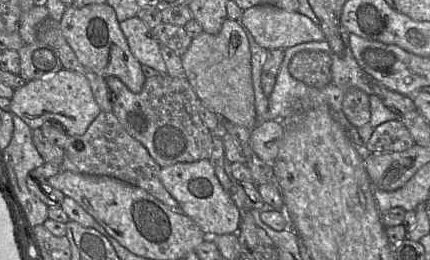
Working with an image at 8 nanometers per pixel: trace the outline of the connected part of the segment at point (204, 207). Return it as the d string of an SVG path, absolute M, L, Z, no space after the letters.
M209 159L162 167L160 178L166 190L178 202L181 211L191 218L205 234L208 236L236 234L242 211L224 190Z

